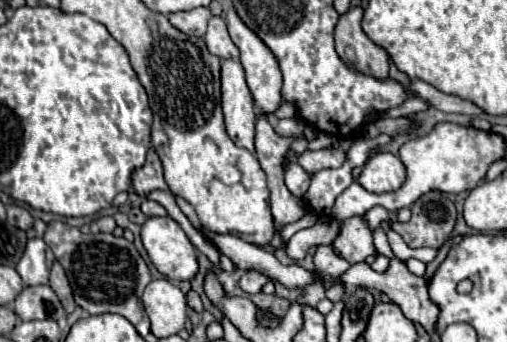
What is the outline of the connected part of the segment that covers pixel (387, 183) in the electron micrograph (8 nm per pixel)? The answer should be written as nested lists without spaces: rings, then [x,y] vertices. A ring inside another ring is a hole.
[[[378,151],[372,153],[364,163],[358,183],[372,193],[390,193],[398,189],[404,179],[406,179],[406,169],[402,161],[388,151]]]

